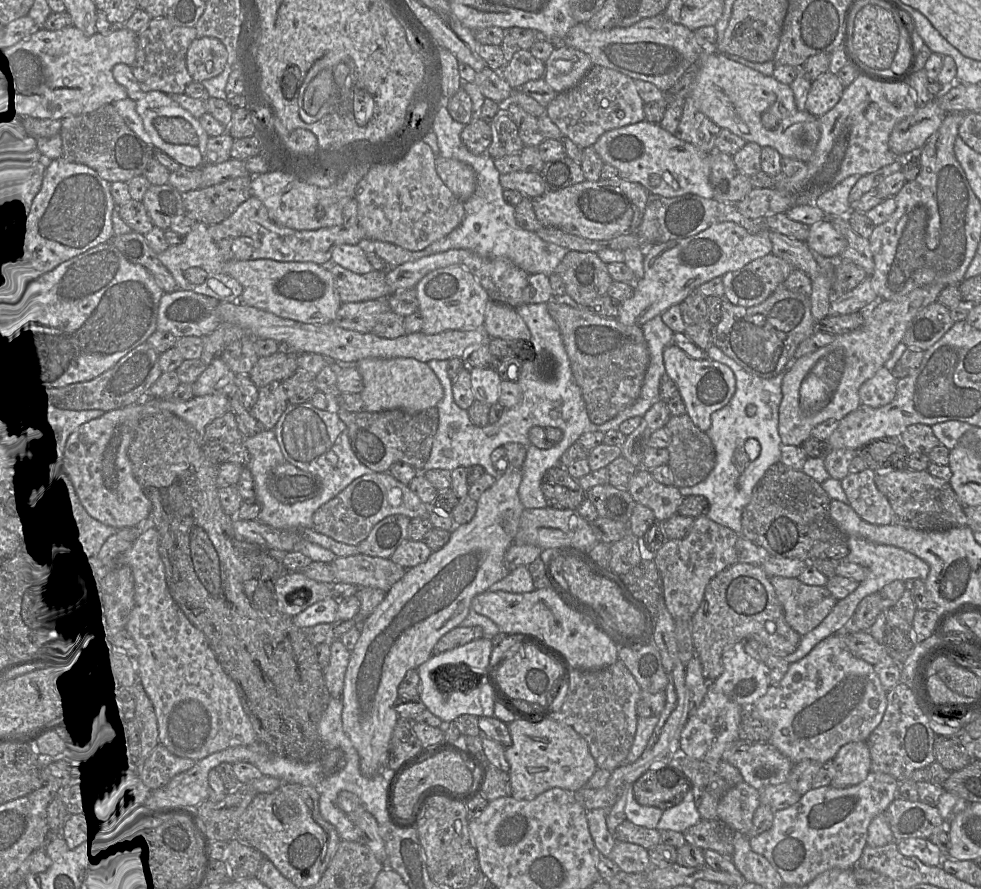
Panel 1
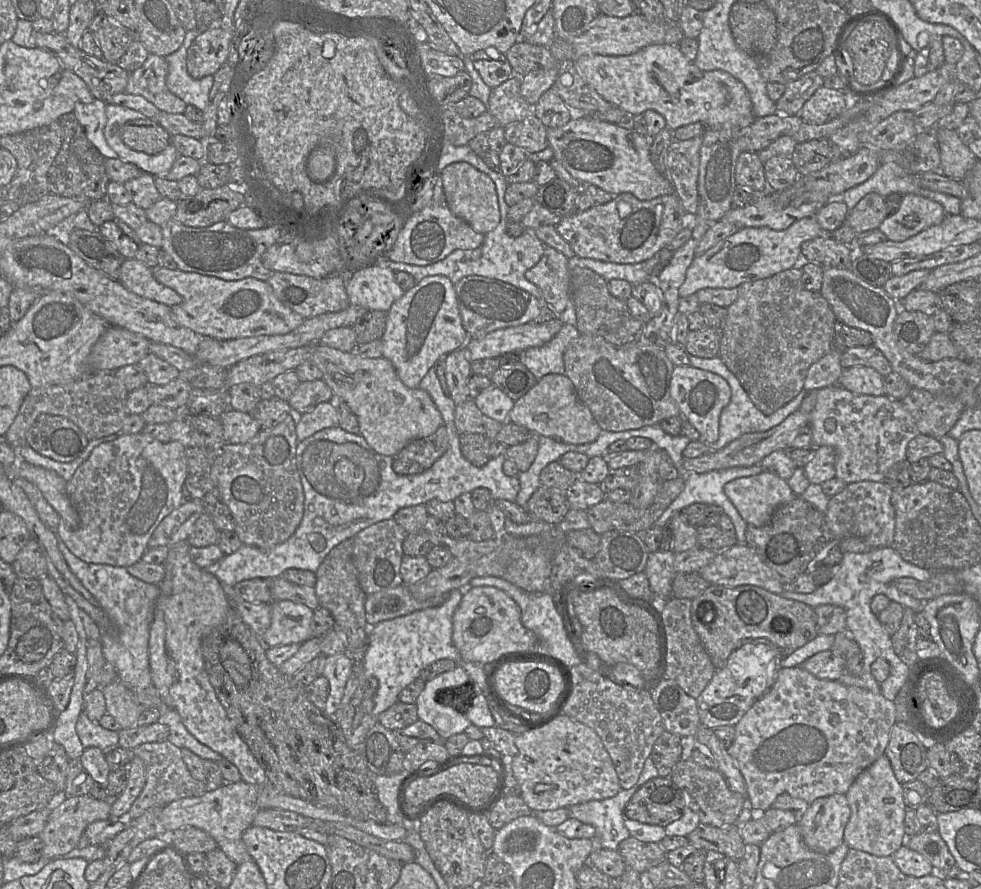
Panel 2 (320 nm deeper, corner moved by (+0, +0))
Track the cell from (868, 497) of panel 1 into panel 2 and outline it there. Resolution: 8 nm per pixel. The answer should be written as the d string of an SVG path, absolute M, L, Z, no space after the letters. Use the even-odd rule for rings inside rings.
M860 481L847 484L840 493L830 498L825 517L838 545L847 537L859 538L872 548L893 545L895 512L891 504L892 490L885 481Z

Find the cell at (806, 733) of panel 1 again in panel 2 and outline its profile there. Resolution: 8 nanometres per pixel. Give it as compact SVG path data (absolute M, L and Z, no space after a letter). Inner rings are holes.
M802 666L790 668L782 667L774 685L752 705L741 720L734 726L735 739L728 748L729 754L734 759L746 783L747 806L757 815L769 809L774 800L781 794L788 794L792 797L803 799L809 804L820 797L833 794L846 794L857 776L884 755L889 742L891 729L895 723L895 704L893 701L886 699L882 693L873 693L858 686L843 684L838 680L819 679Z

